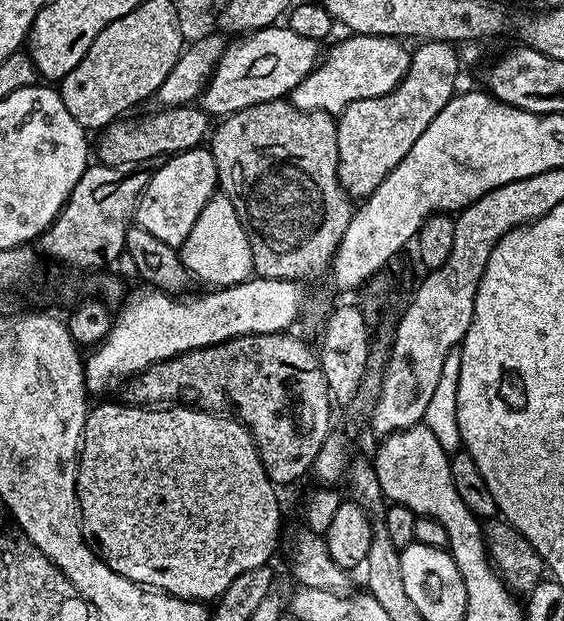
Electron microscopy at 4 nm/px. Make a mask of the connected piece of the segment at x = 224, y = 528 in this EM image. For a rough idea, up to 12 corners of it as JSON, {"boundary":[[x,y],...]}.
{"boundary":[[93,405],[84,540],[211,603],[280,538],[231,416]]}

